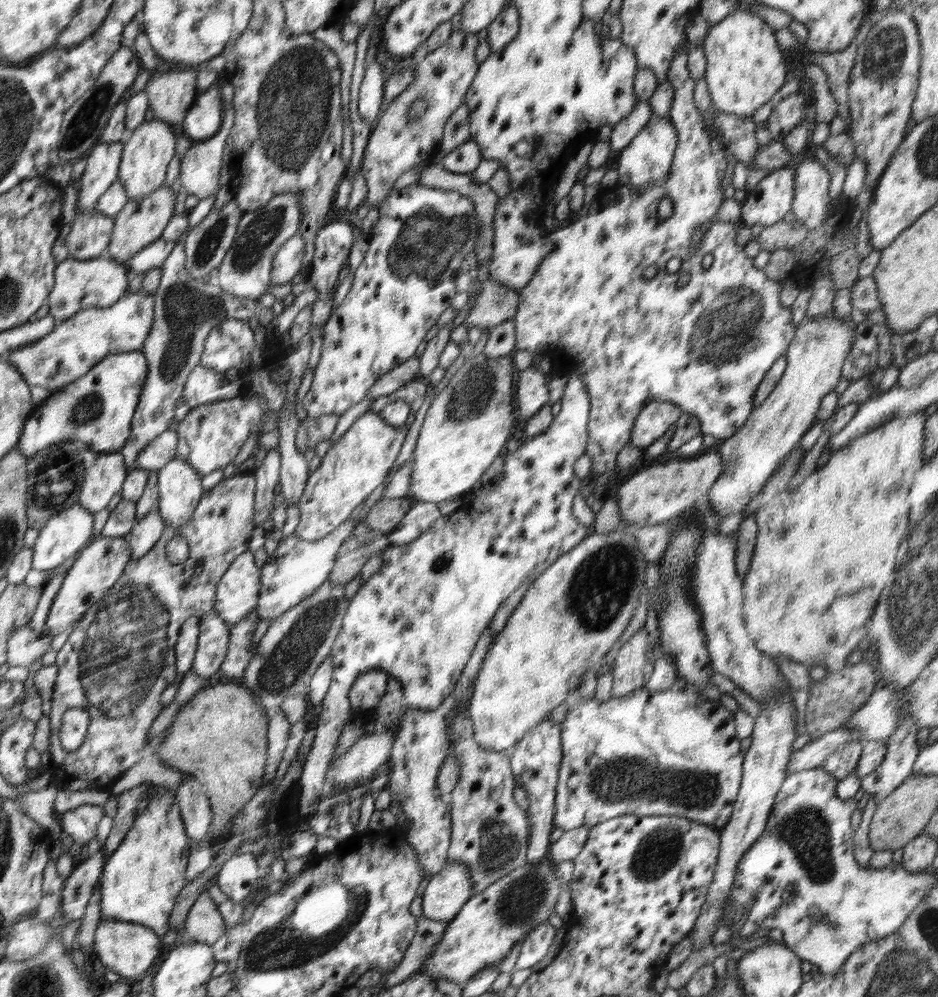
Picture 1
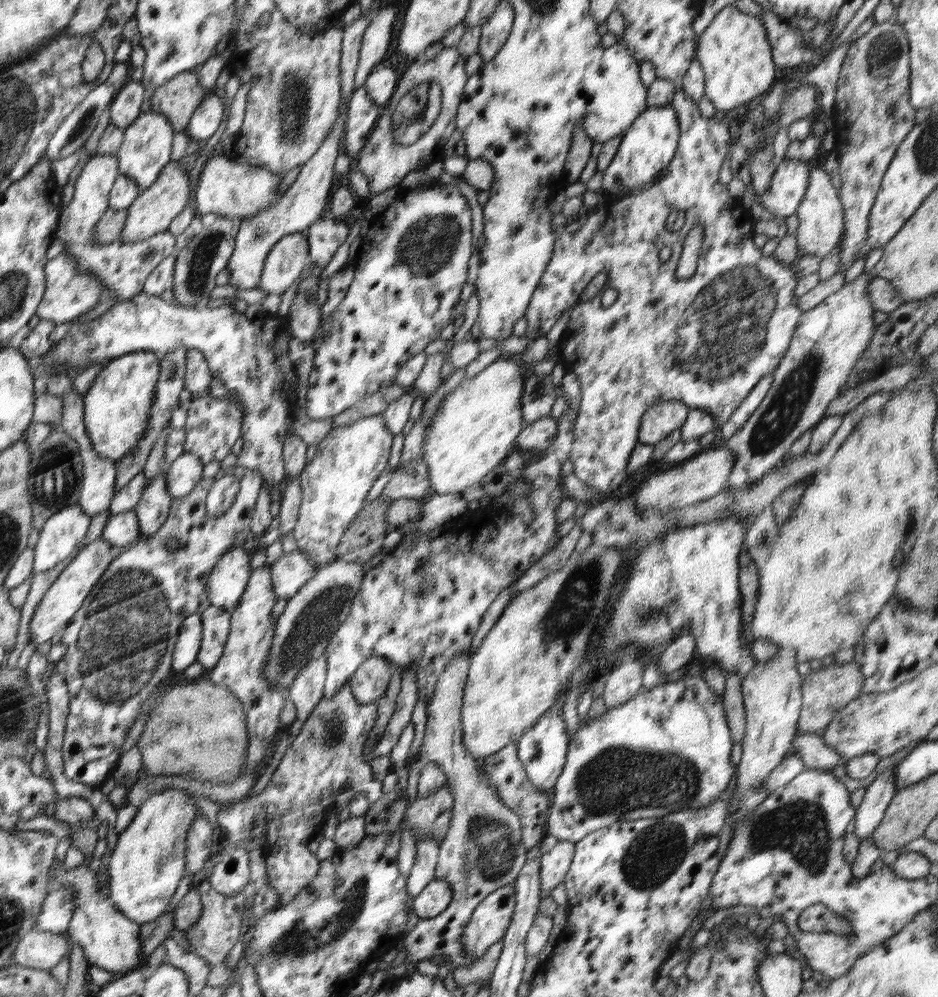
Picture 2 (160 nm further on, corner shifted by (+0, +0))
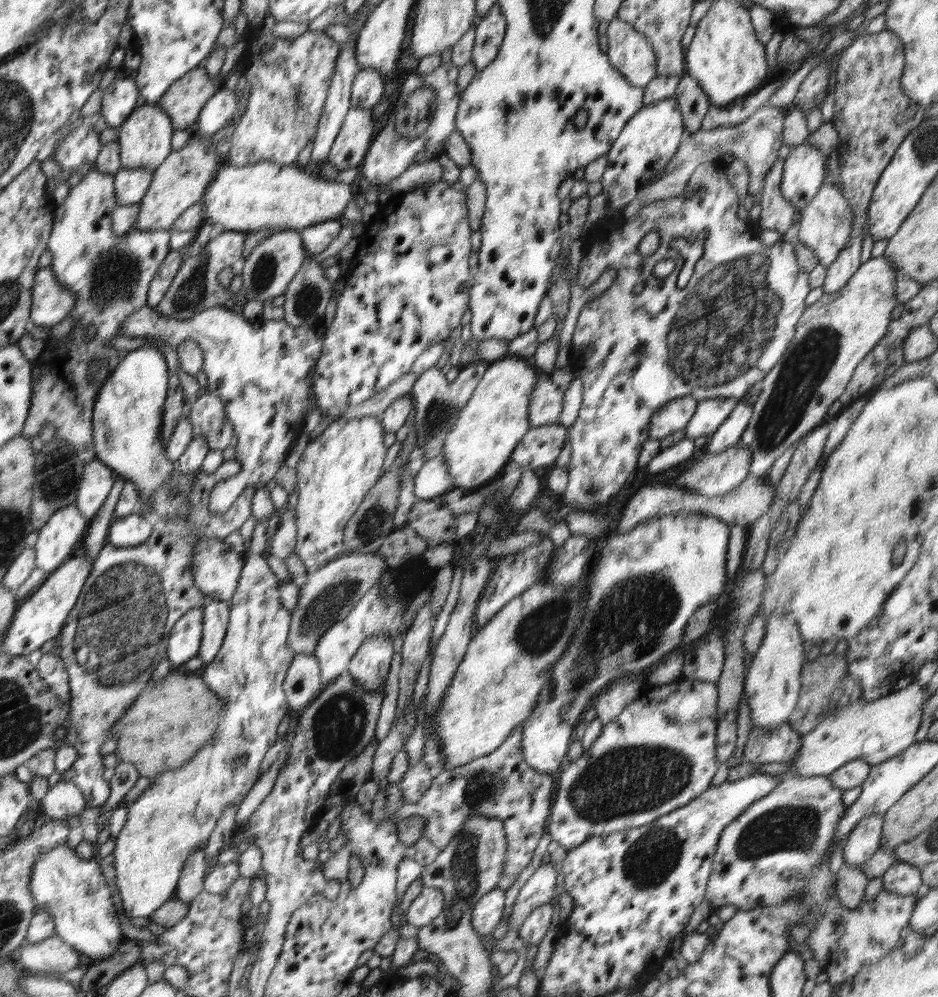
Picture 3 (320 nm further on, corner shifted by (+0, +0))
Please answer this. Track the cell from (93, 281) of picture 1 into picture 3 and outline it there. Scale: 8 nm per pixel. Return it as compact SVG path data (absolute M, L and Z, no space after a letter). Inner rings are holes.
M50 265L36 272L31 302L32 326L50 329L72 312L75 307L75 293L66 285L60 286Z

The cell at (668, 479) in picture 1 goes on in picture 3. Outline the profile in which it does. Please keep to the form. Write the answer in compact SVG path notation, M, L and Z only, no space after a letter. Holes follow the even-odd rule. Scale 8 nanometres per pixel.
M737 444L714 455L700 456L690 470L680 475L680 486L687 493L724 496L740 486L749 475L752 452Z

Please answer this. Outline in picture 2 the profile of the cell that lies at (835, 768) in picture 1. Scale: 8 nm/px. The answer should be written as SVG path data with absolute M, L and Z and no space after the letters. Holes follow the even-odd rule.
M800 730L792 739L791 748L793 754L797 754L803 760L806 769L826 769L832 766L844 764L848 758L843 758L841 754L824 744L821 735L814 733L804 733Z

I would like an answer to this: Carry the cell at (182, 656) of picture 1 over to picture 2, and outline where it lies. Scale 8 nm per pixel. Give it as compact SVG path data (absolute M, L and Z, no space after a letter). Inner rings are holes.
M201 615L187 616L180 625L177 641L173 650L171 670L173 673L186 670L198 660L202 647L203 620Z

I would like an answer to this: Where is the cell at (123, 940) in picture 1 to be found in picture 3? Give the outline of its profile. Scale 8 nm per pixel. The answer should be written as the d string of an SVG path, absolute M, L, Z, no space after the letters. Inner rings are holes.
M67 845L54 848L46 856L42 854L32 867L30 891L35 897L36 910L45 910L54 921L55 935L73 944L92 962L114 957L124 942L116 908L110 898L110 890L104 876L93 859L80 858Z

